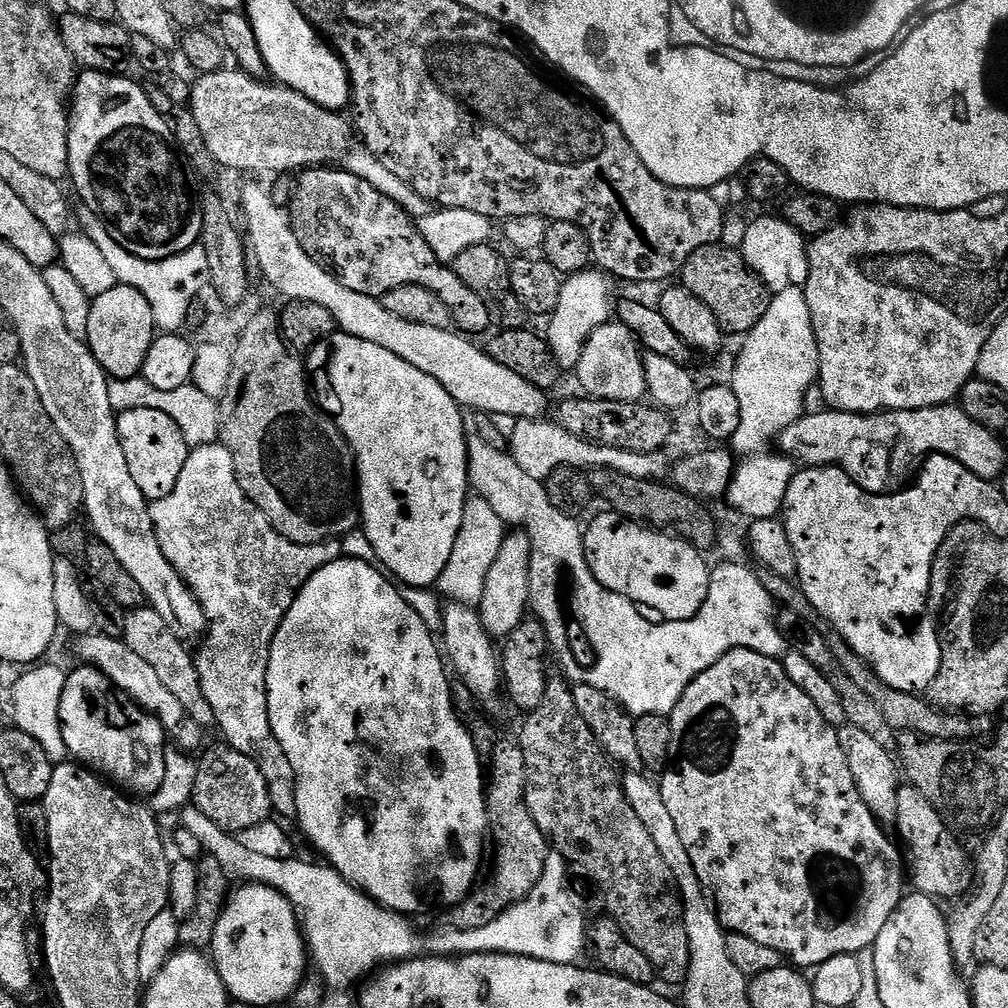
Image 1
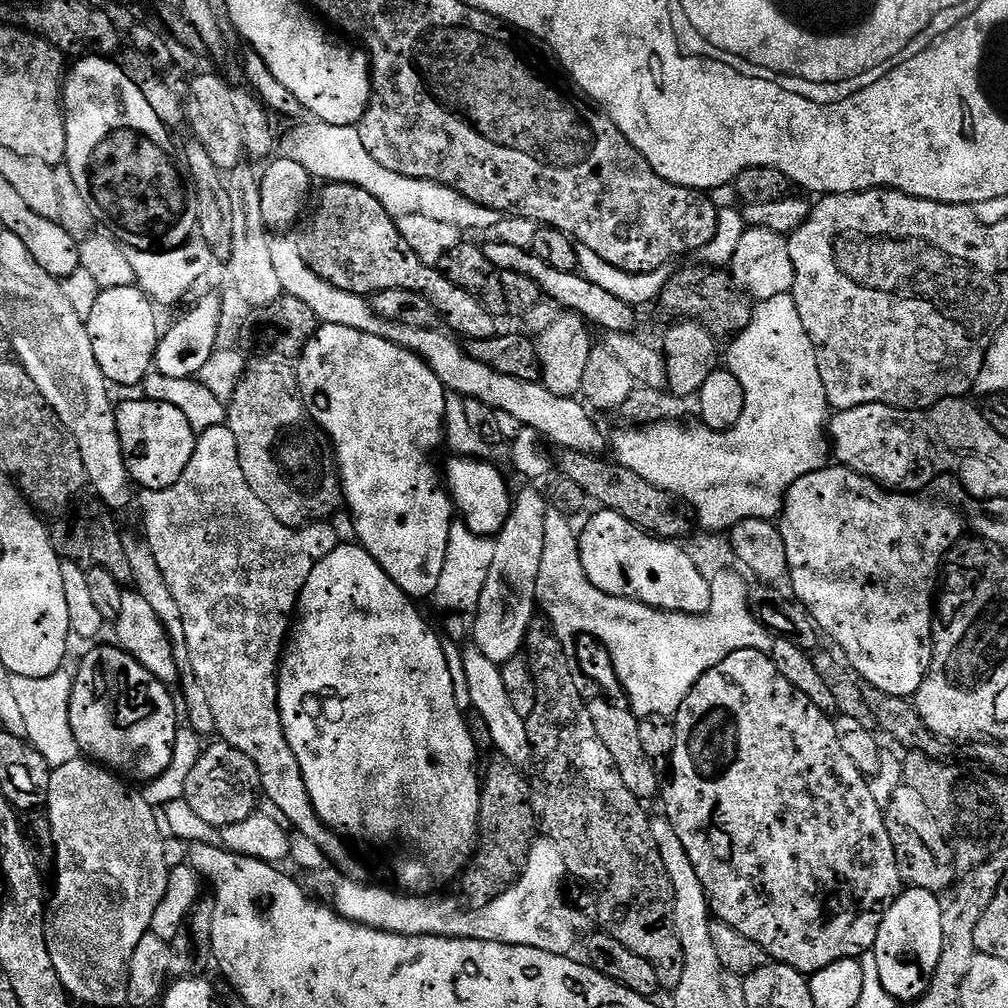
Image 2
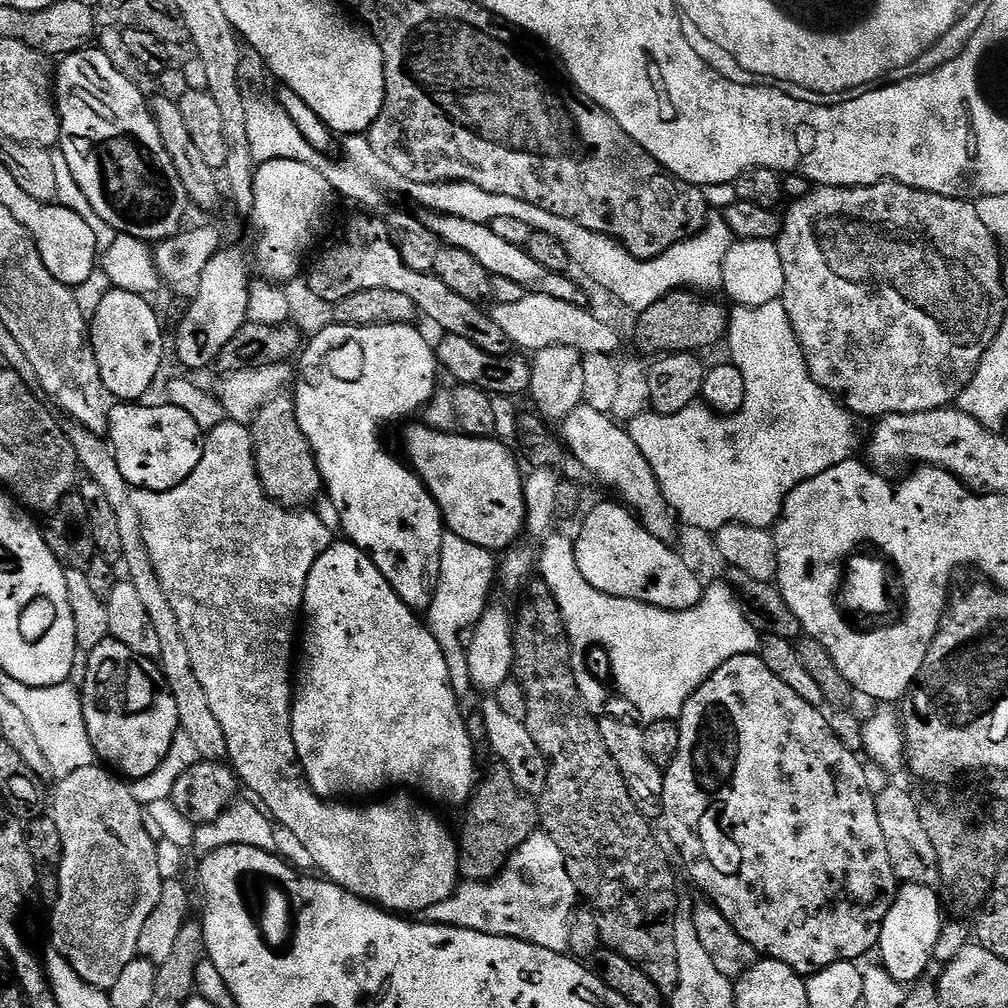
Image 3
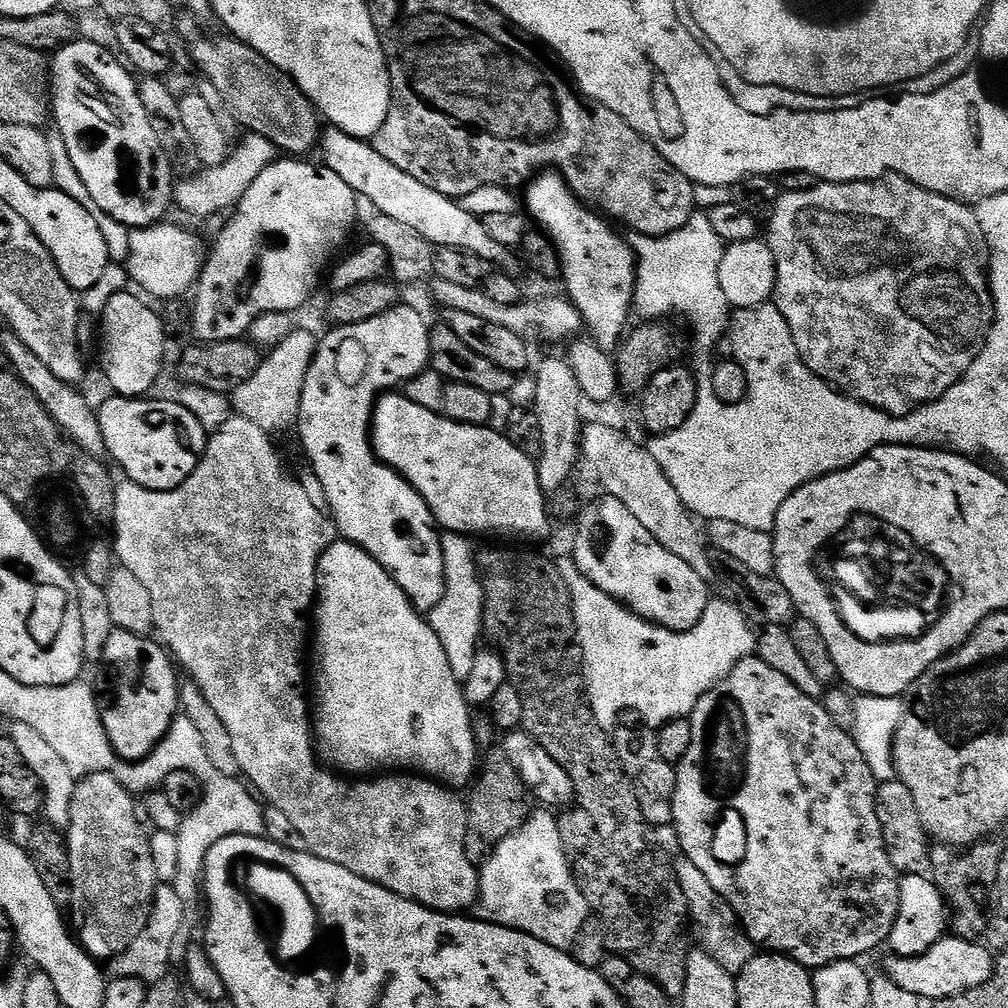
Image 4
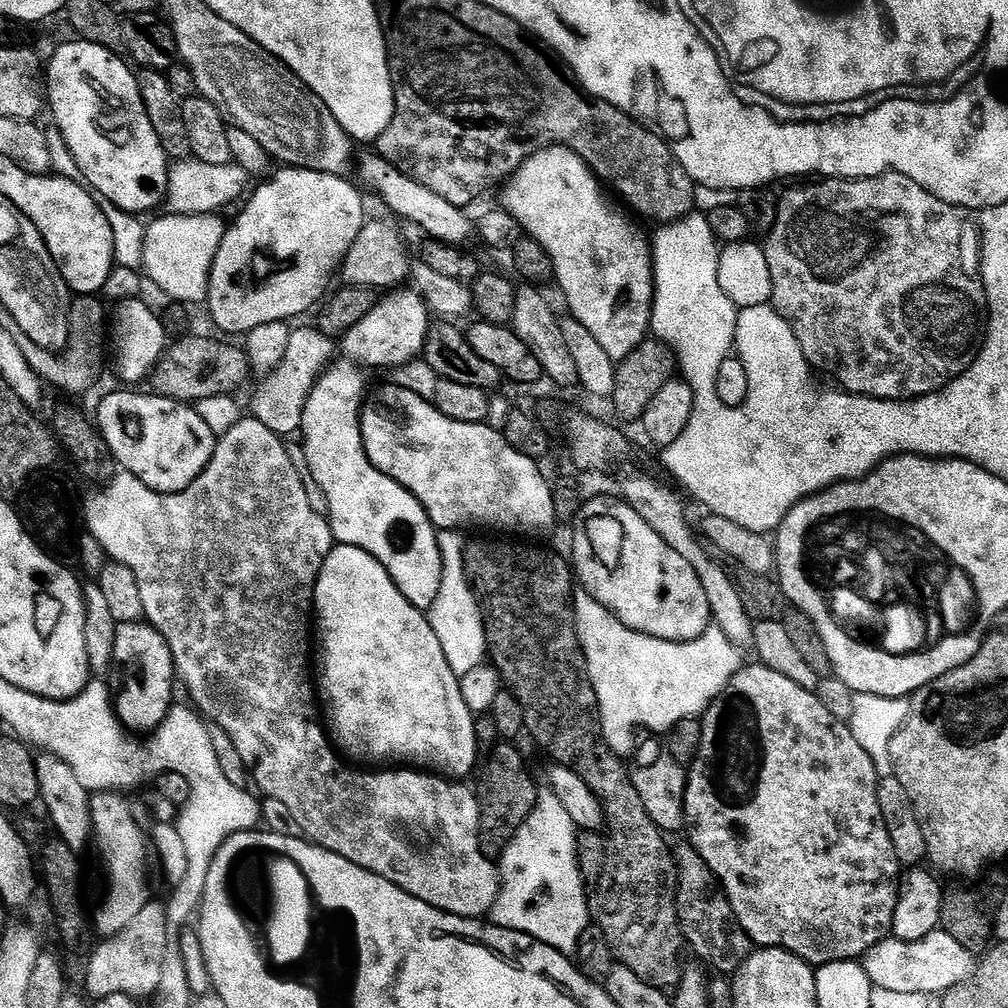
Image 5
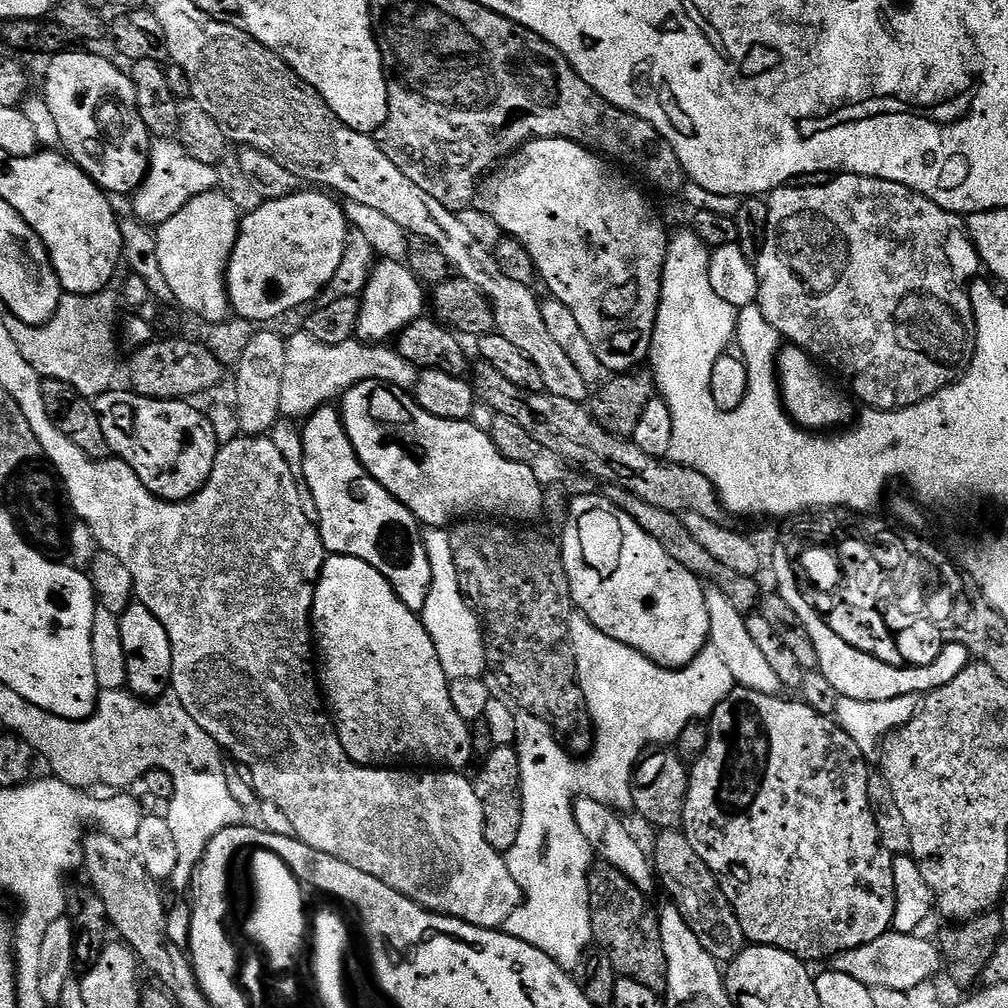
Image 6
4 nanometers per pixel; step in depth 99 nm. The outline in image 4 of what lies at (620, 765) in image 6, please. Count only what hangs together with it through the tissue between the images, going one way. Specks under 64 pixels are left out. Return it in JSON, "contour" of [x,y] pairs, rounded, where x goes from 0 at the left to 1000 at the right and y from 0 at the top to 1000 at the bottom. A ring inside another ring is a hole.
{"contour":[[[570,555],[558,557],[554,571],[567,597],[567,612],[571,618],[569,631],[573,636],[573,651],[577,656],[583,697],[595,721],[600,724],[612,721],[610,718],[615,706],[632,706],[641,717],[648,720],[686,711],[696,688],[704,686],[712,676],[720,674],[733,655],[739,655],[750,646],[751,628],[743,612],[727,596],[726,600],[722,595],[703,594],[700,605],[687,623],[680,627],[667,627],[637,614],[607,591],[593,585],[593,581],[586,579],[575,568]],[[540,804],[529,805],[524,815],[509,829],[503,829],[495,839],[487,842],[480,855],[480,861],[478,857],[475,862],[476,888],[470,898],[471,908],[484,917],[526,927],[551,940],[566,941],[569,927],[573,927],[577,915],[585,911],[585,902],[581,891],[575,886],[571,872],[567,870],[567,861],[560,846],[553,811]]]}

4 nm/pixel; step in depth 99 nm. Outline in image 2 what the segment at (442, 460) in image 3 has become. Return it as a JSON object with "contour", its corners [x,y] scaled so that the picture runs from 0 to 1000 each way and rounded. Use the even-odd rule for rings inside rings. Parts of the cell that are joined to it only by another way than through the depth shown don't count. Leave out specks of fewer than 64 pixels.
{"contour":[[[449,451],[447,455],[448,457],[444,460],[444,468],[442,464],[442,483],[448,493],[448,498],[455,515],[470,530],[476,533],[491,534],[500,525],[502,514],[508,509],[510,488],[504,485],[504,480],[500,477],[499,470],[490,461],[483,460],[483,455],[453,451]]]}

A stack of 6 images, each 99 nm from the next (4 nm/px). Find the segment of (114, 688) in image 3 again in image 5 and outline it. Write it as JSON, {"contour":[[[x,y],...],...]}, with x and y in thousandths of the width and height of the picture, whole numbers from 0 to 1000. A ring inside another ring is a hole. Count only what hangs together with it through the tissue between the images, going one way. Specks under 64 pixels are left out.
{"contour":[[[146,617],[116,619],[111,654],[117,667],[119,663],[119,688],[113,690],[116,712],[132,727],[150,727],[173,700],[171,675],[173,679],[176,669],[165,633]]]}

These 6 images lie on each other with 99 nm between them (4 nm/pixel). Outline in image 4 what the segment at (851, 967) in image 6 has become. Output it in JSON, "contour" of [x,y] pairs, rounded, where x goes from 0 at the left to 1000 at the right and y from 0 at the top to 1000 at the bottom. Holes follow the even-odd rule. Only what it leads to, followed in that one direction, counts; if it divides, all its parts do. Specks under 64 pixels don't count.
{"contour":[[[938,928],[919,946],[914,948],[886,947],[881,956],[879,967],[895,982],[903,982],[903,986],[913,989],[917,994],[940,992],[944,988],[954,986],[958,982],[966,982],[974,978],[984,968],[986,948],[975,936],[968,933],[954,933],[951,929]]]}

